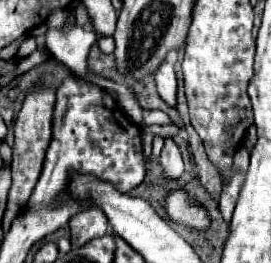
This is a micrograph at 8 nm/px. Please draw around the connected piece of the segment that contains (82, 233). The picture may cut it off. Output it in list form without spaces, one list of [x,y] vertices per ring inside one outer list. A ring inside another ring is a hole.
[[[89,207],[89,209],[79,211],[69,221],[69,229],[71,229],[71,245],[79,247],[97,237],[103,237],[109,229],[109,223],[105,215],[101,215],[99,207]]]

